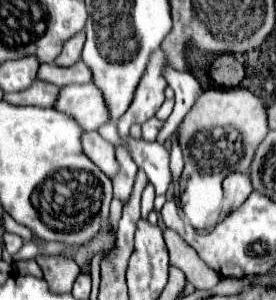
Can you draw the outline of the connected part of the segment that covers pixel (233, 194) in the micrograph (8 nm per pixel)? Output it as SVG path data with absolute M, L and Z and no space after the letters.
M230 174L228 178L224 178L224 212L230 214L234 212L252 192L252 184L248 174Z

